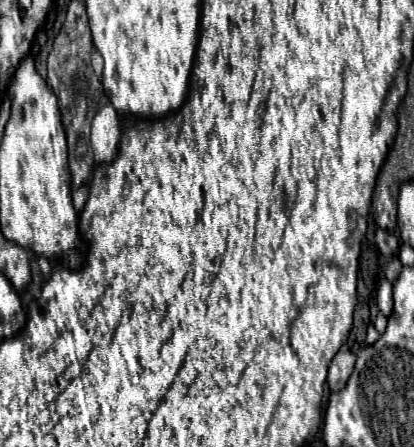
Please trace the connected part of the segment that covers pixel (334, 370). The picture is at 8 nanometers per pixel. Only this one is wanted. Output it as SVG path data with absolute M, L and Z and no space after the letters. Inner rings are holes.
M342 345L328 369L328 387L332 391L340 391L346 385L350 373L354 371L354 363L356 363L356 355L348 349L348 345Z

